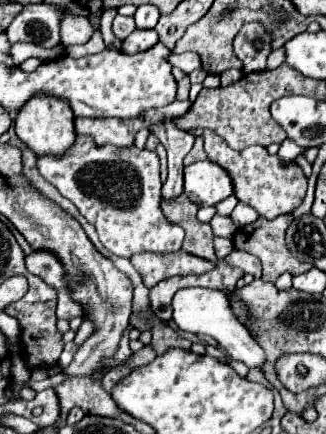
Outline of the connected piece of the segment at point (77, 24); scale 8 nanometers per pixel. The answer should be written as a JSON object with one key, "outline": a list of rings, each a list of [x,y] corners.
{"outline":[[[66,16],[62,20],[62,44],[64,46],[74,46],[74,44],[86,44],[92,38],[94,30],[88,22],[88,18],[74,18],[74,16]]]}

